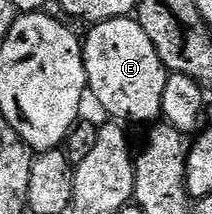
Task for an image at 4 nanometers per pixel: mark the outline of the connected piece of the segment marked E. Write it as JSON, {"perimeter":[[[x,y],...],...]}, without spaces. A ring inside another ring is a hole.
{"perimeter":[[[131,16],[115,17],[109,21],[97,21],[89,28],[92,30],[88,38],[85,36],[82,41],[88,89],[112,116],[109,118],[152,123],[161,116],[162,95],[170,89],[168,73],[164,70],[161,50],[156,42],[146,35],[139,20],[132,20],[136,19]]]}

